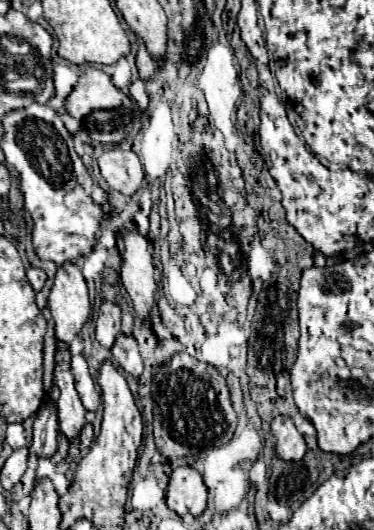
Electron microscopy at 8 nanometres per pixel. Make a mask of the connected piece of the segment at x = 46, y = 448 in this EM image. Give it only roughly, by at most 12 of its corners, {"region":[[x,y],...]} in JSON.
{"region":[[52,403],[34,419],[30,449],[38,457],[56,451],[58,419]]}

